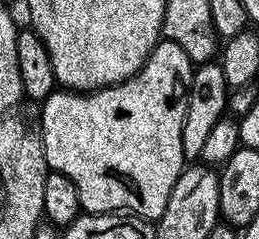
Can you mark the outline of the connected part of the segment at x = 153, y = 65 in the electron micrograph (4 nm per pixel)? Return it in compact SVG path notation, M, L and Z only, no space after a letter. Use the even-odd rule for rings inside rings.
M172 39L156 43L143 68L124 83L102 87L99 91L80 93L57 89L42 100L43 112L37 115L43 133L45 161L50 170L61 173L77 185L79 206L93 215L134 213L158 221L165 213L166 202L185 168L181 149L181 125L185 121L187 91L191 88L191 58Z

